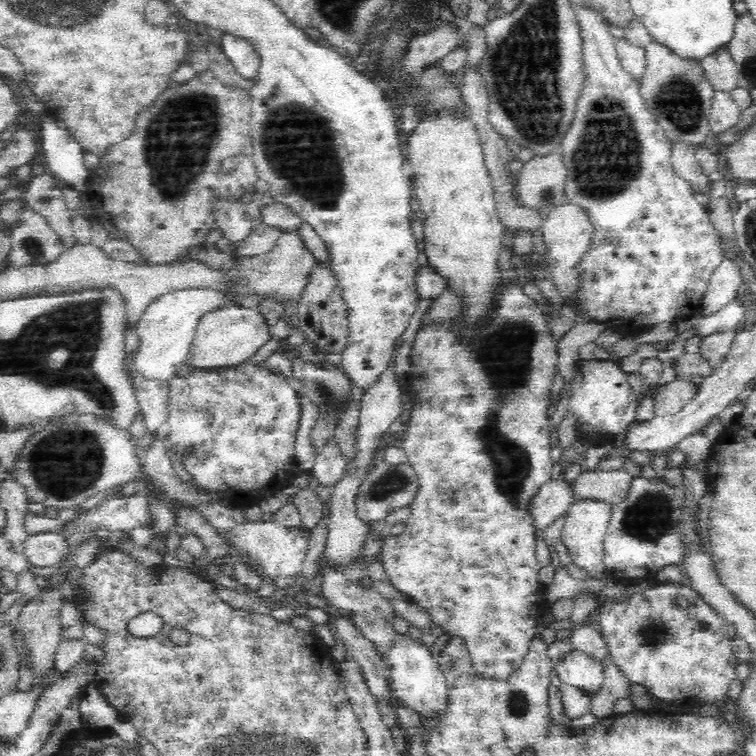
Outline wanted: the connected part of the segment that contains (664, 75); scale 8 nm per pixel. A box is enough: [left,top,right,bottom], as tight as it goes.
[639,41,716,148]

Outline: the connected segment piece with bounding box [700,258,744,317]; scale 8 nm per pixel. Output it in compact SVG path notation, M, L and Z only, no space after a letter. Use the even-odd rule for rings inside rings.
M724 258L710 278L700 314L704 317L713 316L730 302L739 299L743 286L744 281L738 265L732 263L729 258Z

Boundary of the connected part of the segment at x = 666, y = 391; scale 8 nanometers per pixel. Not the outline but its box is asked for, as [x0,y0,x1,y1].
[654,378,698,416]

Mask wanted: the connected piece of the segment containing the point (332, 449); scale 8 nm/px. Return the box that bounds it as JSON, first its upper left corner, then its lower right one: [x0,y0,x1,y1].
[311,435,346,488]

